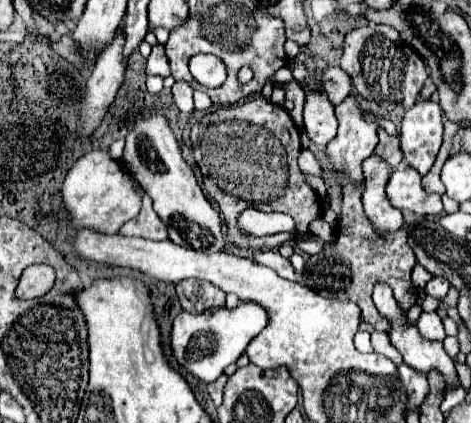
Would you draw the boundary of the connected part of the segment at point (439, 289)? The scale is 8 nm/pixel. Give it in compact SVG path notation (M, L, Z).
M433 277L429 283L427 283L427 295L431 295L431 297L435 297L435 299L443 299L445 295L447 295L447 291L449 291L449 283L447 283L447 279L443 279L443 277Z

